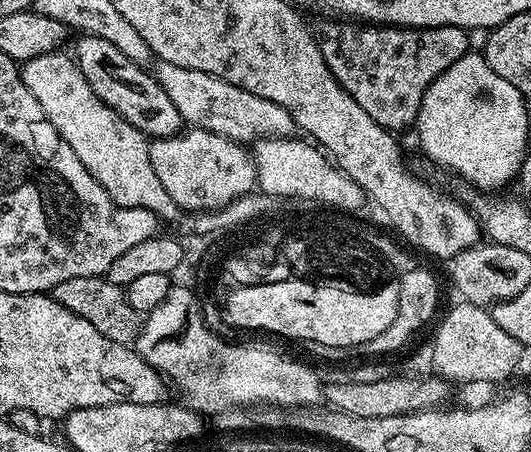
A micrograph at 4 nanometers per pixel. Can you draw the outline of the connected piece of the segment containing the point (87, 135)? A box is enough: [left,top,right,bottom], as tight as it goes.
[21,50,181,222]

